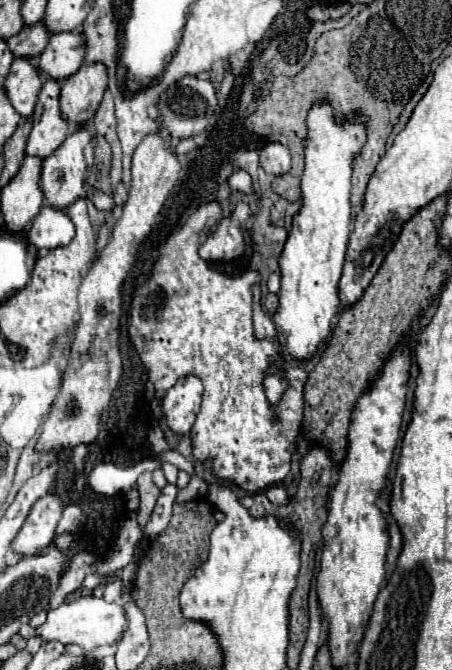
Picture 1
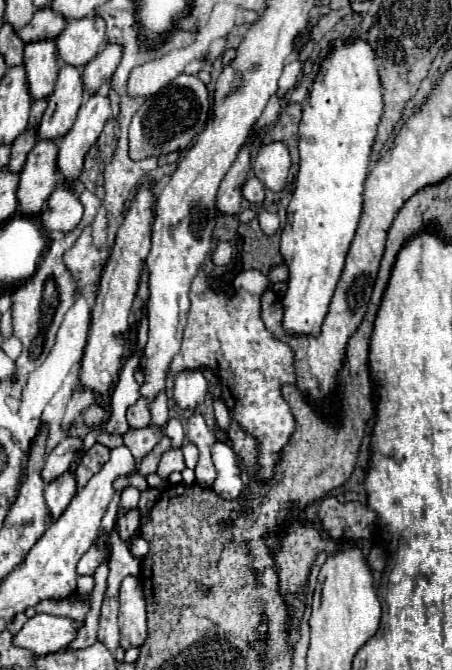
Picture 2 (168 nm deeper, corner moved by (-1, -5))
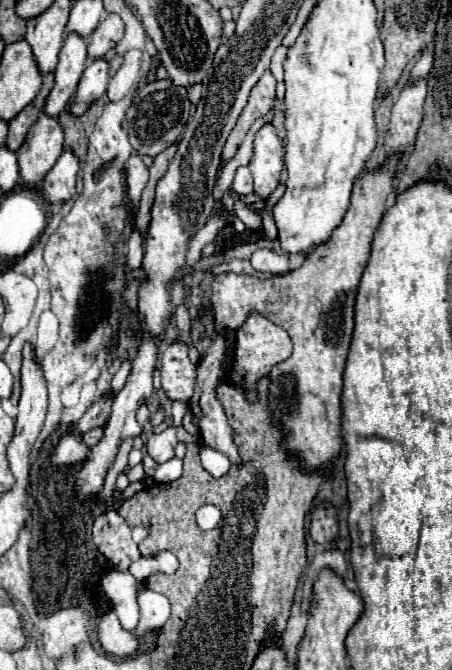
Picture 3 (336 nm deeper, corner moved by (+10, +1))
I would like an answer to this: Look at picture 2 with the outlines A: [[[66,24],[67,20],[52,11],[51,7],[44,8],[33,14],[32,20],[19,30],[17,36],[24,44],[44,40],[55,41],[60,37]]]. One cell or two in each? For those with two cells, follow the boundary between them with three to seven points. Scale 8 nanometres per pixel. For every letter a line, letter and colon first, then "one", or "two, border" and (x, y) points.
A: one

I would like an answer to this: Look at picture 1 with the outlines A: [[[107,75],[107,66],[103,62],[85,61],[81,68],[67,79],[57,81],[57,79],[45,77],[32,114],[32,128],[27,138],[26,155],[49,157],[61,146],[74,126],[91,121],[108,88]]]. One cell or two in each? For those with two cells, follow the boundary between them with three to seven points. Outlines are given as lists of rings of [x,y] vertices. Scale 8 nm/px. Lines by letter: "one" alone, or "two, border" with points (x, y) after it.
A: two, border (62, 81), (59, 108), (73, 126)

